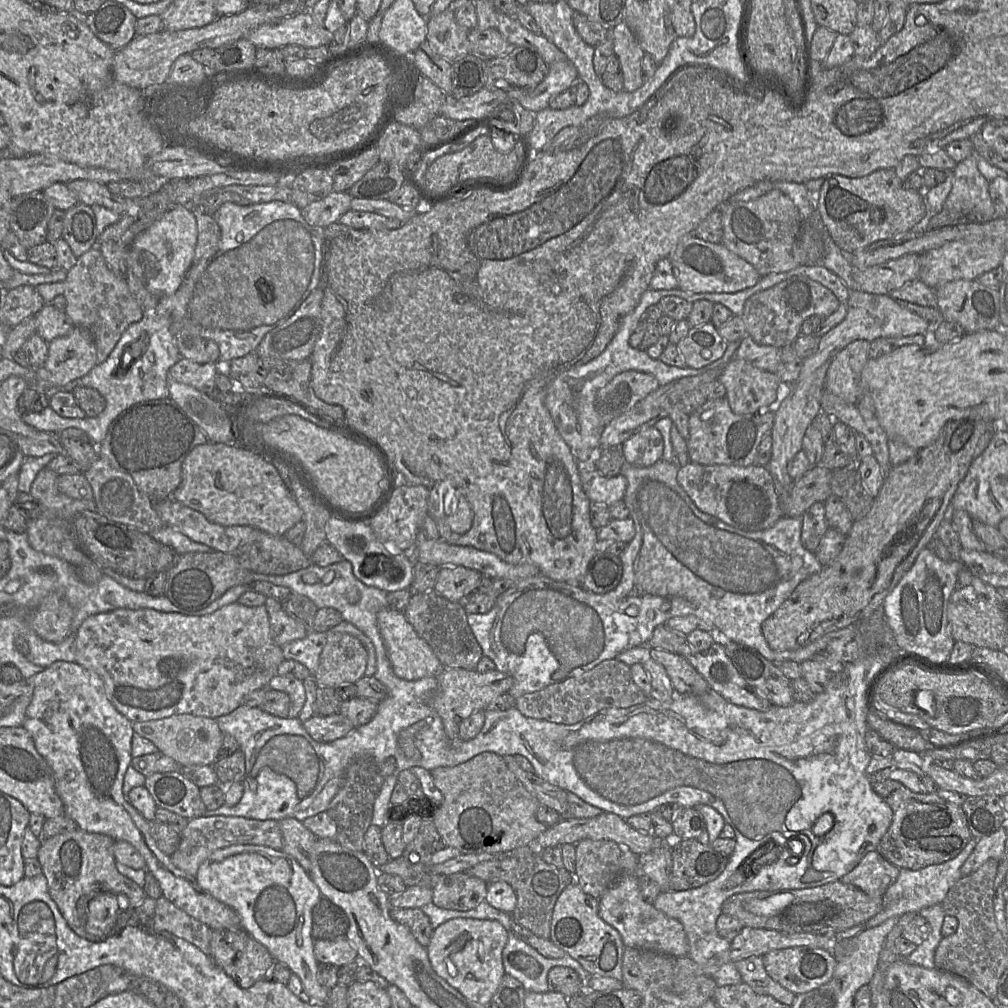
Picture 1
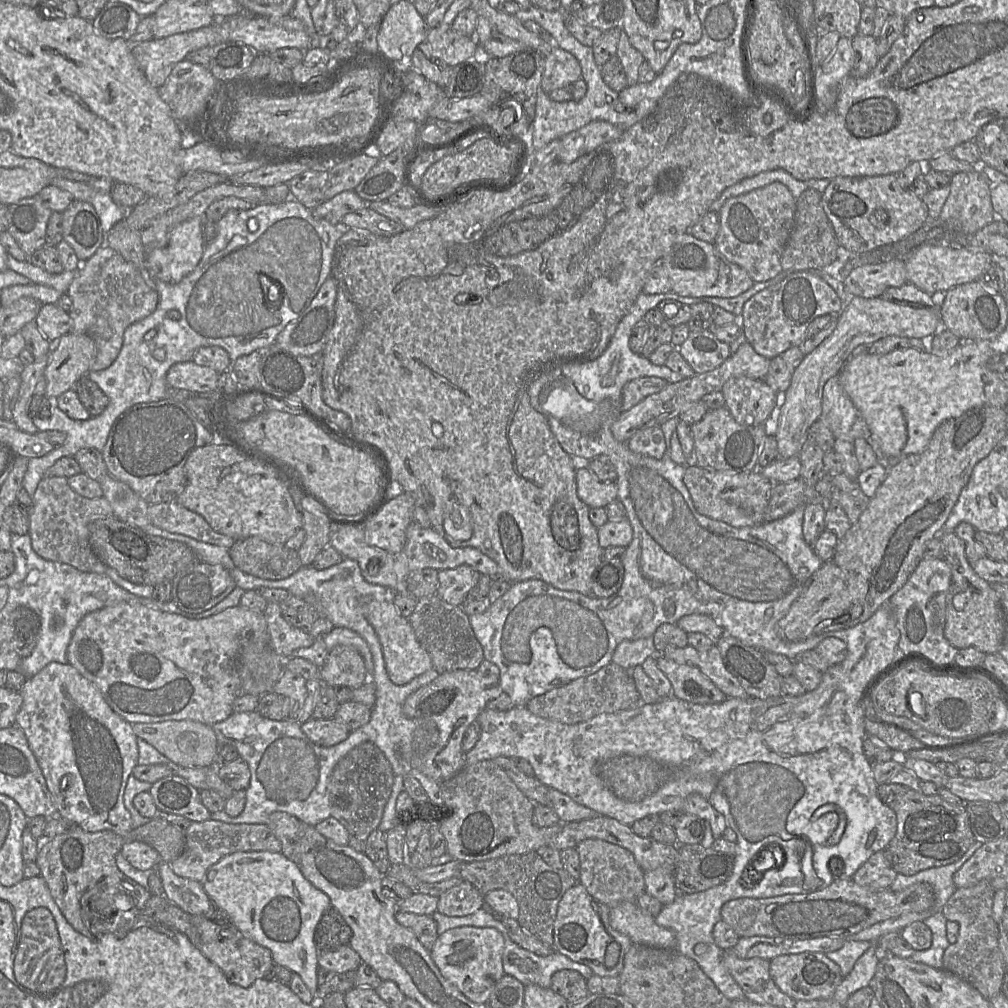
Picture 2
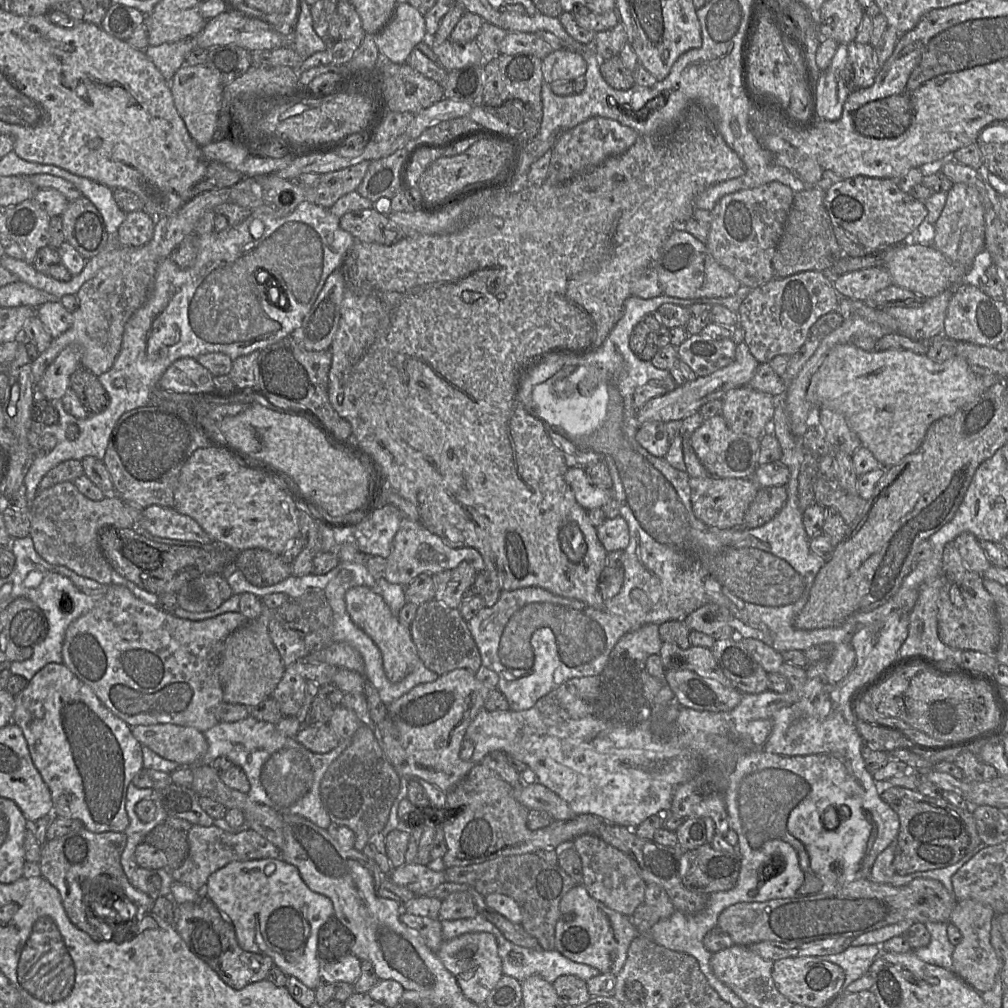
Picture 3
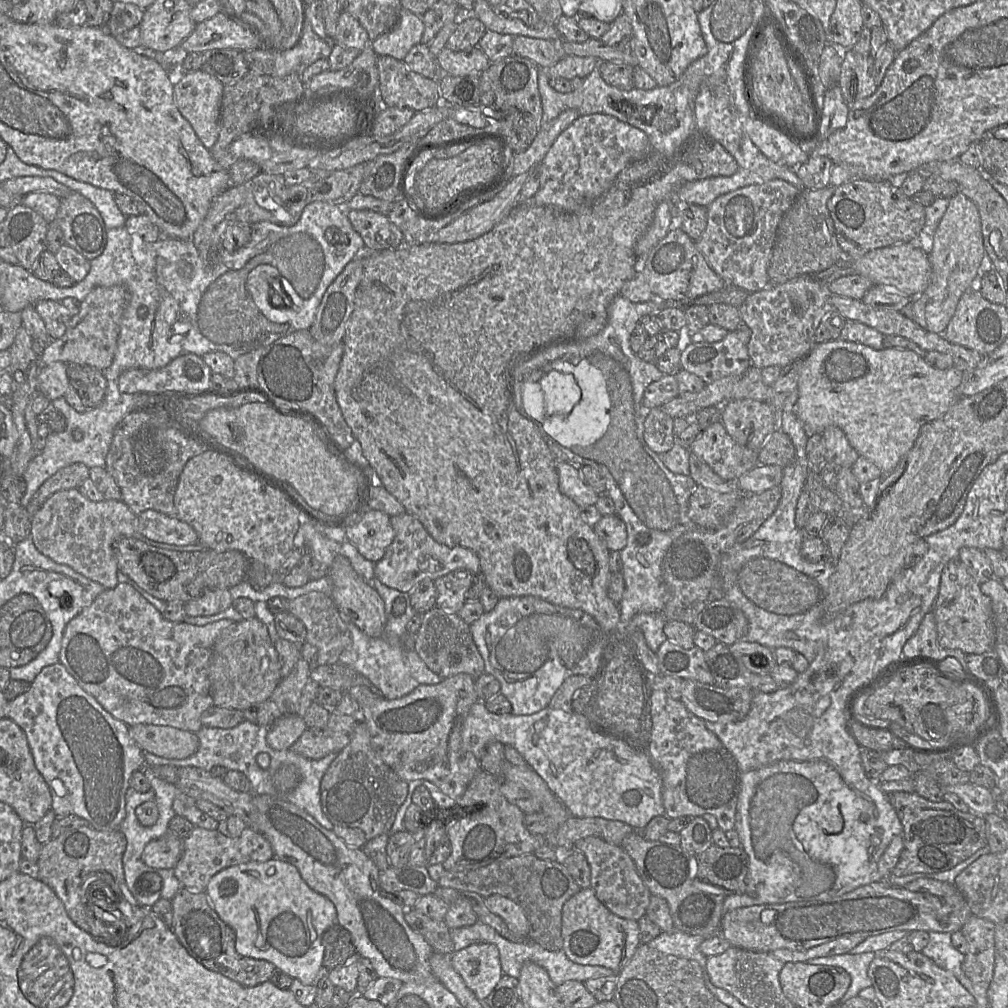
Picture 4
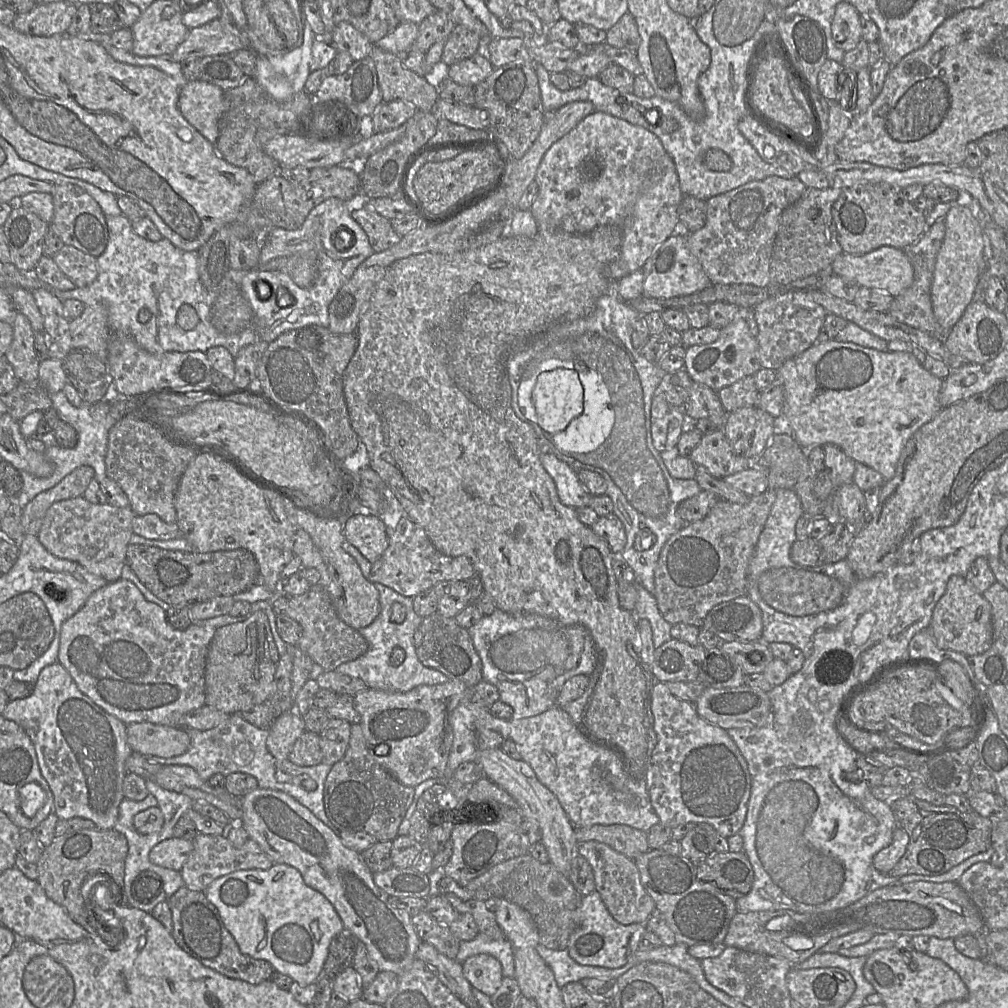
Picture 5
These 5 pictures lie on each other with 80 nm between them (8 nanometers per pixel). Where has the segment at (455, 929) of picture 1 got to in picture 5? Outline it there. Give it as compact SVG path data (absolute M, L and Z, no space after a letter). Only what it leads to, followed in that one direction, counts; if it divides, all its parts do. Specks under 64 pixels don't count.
M489 954L470 956L462 963L462 973L472 987L492 996L501 985L502 966Z

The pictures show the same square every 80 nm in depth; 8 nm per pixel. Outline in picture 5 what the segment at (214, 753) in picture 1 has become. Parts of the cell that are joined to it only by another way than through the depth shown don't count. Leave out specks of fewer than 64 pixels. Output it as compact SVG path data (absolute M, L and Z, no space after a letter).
M150 722L128 724L127 741L133 752L162 758L182 755L190 746L190 737L183 728Z

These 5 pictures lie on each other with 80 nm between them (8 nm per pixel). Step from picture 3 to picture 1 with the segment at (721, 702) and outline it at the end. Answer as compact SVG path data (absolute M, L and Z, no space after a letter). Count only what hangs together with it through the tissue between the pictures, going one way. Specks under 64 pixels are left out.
M650 648L650 659L661 666L677 695L700 696L710 688L706 679L680 654Z

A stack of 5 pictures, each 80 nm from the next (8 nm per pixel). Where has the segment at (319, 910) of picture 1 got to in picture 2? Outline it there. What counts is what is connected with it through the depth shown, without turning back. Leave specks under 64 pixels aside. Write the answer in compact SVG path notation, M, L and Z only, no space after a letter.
M330 906L323 913L315 929L315 943L318 952L333 951L350 942L352 930L339 912Z

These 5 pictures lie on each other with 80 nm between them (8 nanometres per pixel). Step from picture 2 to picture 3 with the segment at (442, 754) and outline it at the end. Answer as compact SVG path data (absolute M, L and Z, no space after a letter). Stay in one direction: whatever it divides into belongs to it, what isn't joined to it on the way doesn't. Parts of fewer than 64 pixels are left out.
M455 669L448 674L444 674L438 677L434 682L420 684L413 688L409 693L405 694L401 698L397 699L393 703L387 706L387 714L385 719L379 724L373 725L375 738L384 752L387 760L392 764L397 774L400 777L407 777L412 779L419 777L425 781L435 785L444 792L448 792L454 786L456 786L465 776L468 774L470 769L474 766L471 761L464 761L460 758L461 746L466 734L466 731L474 718L477 716L479 711L484 708L486 699L488 698L491 690L484 686L477 678L476 673L467 669Z

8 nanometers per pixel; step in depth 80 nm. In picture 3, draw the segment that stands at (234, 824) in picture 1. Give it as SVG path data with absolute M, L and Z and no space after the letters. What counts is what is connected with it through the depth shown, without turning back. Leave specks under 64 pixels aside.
M215 824L192 825L187 832L188 854L183 863L170 871L174 881L181 882L195 891L203 891L209 876L234 861L248 861L280 857L280 849L249 827L228 832Z

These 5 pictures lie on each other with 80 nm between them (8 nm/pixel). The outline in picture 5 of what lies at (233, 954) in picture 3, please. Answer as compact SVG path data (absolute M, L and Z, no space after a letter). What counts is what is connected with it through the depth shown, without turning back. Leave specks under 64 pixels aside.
M185 885L166 900L169 904L176 943L204 966L233 979L251 984L260 984L270 979L274 971L272 965L261 959L252 958L240 951L240 948L225 927L218 910L206 898L205 891L191 890Z

